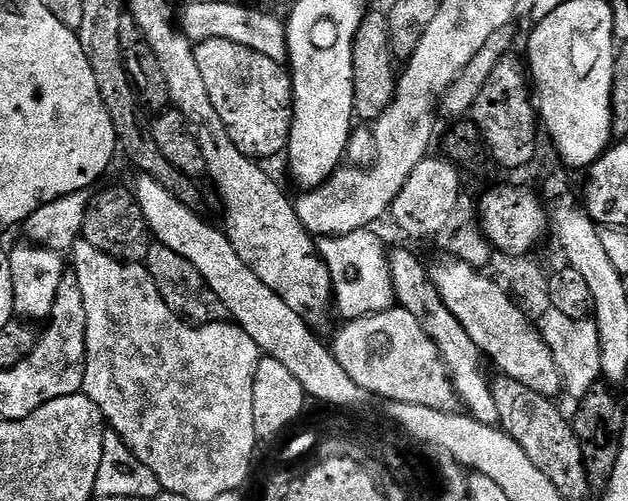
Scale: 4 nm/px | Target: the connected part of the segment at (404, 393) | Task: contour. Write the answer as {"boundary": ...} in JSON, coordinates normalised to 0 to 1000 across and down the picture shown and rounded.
{"boundary":[[[624,615],[586,627],[583,635],[561,635],[545,649],[533,667],[533,685],[527,683],[524,693],[562,764],[583,778],[586,788],[605,786],[618,804],[675,808],[677,814],[696,816],[697,822],[726,824],[732,816],[731,788],[725,784],[725,770],[718,764],[718,749],[712,743],[702,703],[691,679],[674,661],[658,623]]]}

